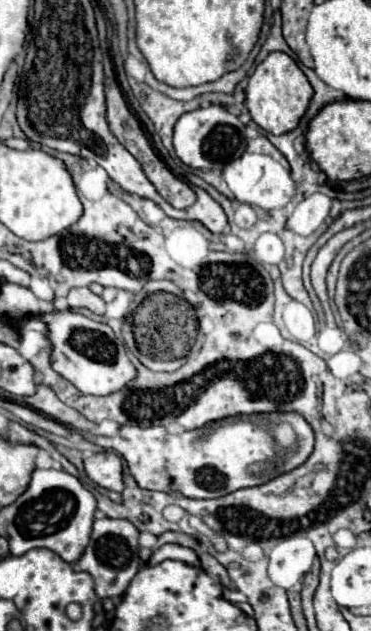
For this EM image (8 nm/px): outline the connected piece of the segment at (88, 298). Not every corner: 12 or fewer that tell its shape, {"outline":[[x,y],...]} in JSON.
{"outline":[[88,287],[68,293],[70,309],[90,309],[104,315],[106,303]]}

